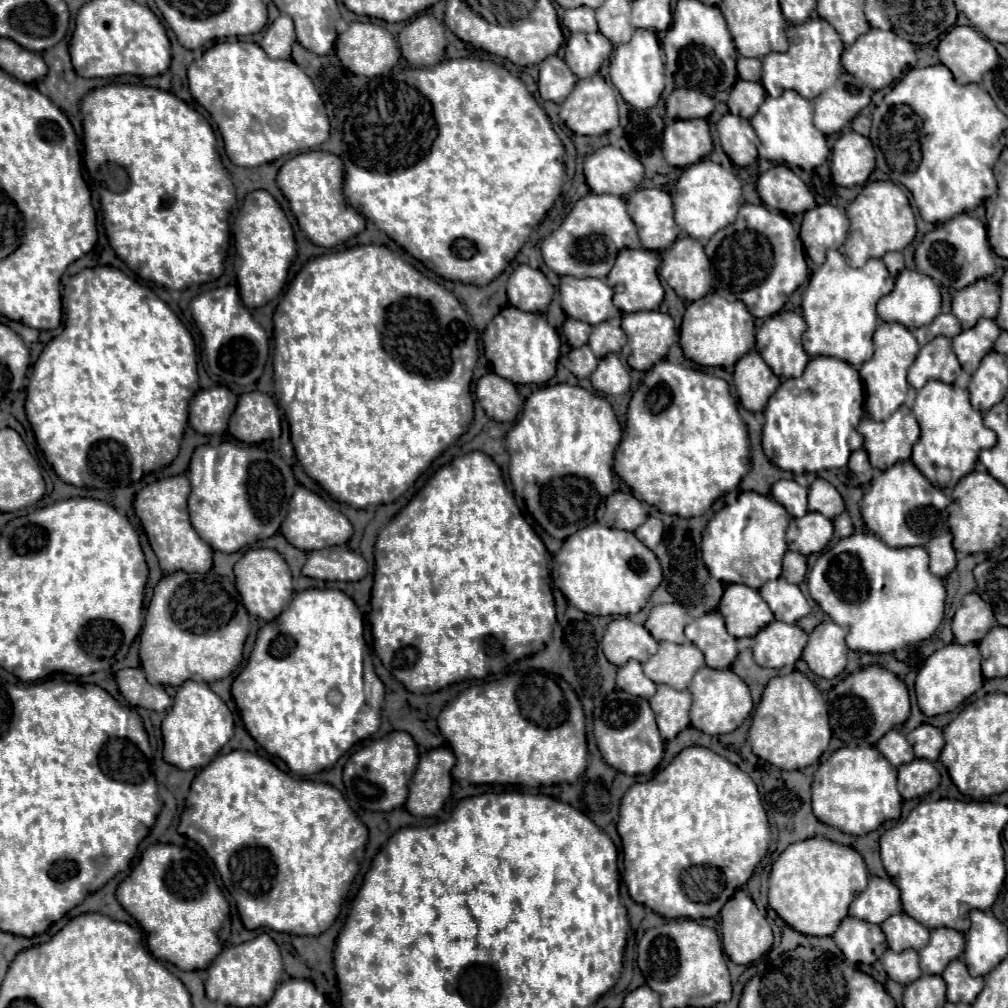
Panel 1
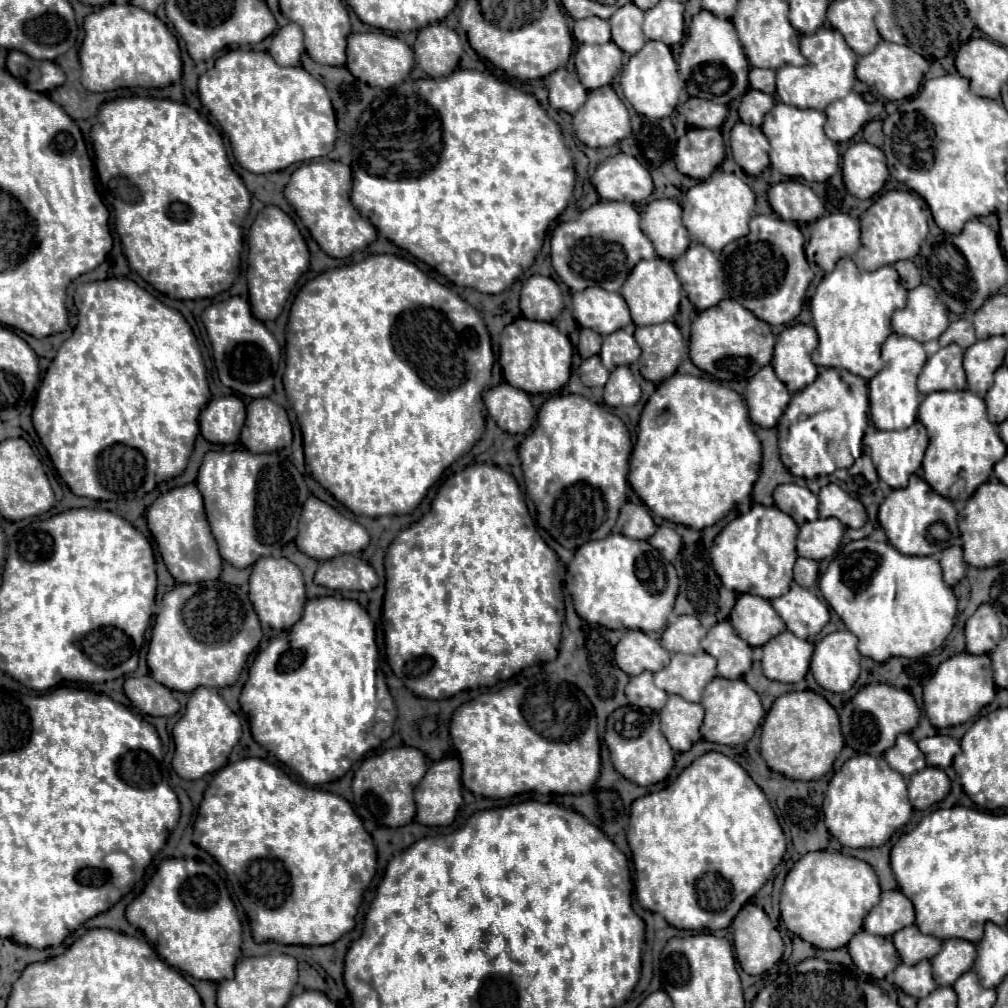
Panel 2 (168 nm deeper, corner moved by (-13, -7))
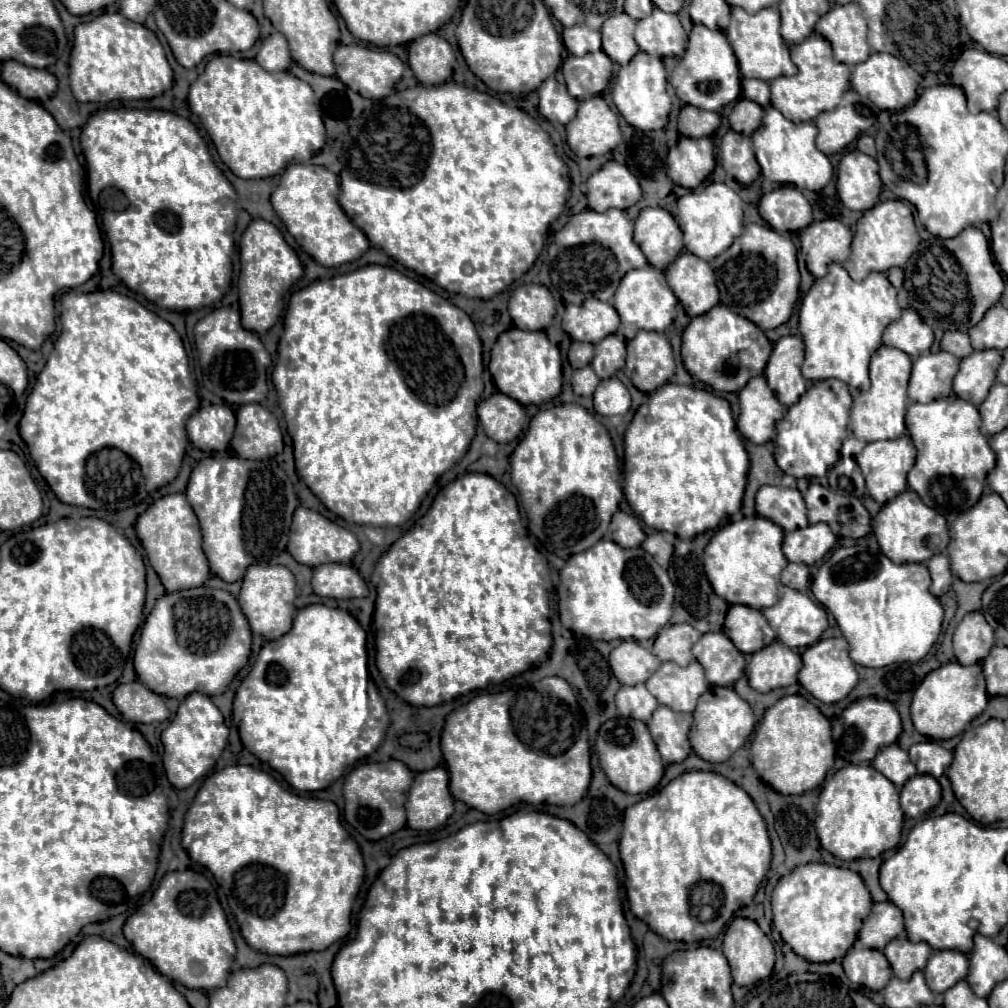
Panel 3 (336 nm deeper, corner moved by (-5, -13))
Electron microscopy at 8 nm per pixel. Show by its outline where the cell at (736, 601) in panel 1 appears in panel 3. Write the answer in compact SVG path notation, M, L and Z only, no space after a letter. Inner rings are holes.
M741 604L729 608L723 632L743 654L753 654L775 642L775 634L765 622L765 616L759 610Z

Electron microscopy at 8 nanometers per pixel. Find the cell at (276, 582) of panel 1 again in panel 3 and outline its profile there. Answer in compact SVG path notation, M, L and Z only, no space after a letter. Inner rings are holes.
M253 564L245 572L243 584L241 584L241 594L237 597L241 612L245 614L251 632L261 634L267 640L277 640L285 632L291 630L293 616L297 612L295 608L295 578L285 566L261 566Z

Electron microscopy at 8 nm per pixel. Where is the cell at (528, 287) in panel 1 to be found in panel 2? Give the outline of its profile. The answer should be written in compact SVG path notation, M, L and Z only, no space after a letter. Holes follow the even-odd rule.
M533 274L521 288L521 312L529 320L553 322L563 310L563 298L553 278Z

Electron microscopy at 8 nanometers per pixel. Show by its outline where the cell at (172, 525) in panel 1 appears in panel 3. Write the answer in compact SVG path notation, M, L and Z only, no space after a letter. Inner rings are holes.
M167 494L155 500L135 524L137 536L147 552L149 564L157 572L167 592L177 592L193 586L203 586L209 578L209 564L201 548L201 530L195 512L191 510L185 494Z

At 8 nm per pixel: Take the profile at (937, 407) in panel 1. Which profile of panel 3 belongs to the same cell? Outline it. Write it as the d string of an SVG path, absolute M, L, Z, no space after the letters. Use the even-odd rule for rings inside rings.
M949 396L927 404L911 404L905 414L907 432L917 446L917 462L909 472L909 488L945 518L961 514L981 498L989 470L995 466L995 454L981 434L981 418L973 404Z

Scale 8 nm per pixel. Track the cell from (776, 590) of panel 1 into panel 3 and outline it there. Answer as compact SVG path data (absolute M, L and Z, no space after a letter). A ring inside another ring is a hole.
M779 588L779 602L763 610L777 638L789 648L811 646L827 628L827 612L799 590Z

